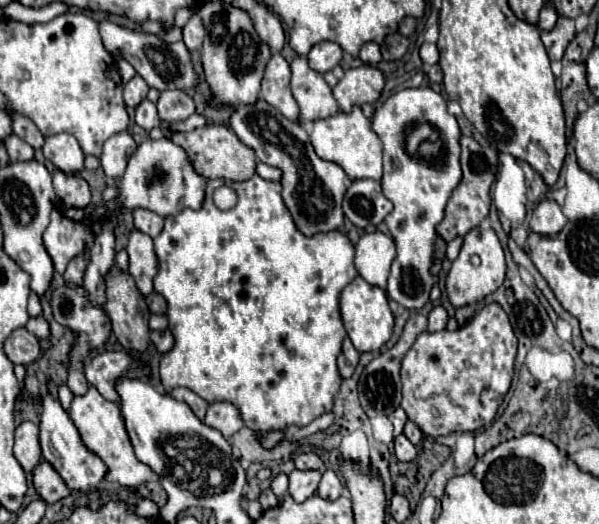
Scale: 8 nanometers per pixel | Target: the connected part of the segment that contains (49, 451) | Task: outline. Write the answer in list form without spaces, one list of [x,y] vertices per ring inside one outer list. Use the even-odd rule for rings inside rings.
[[[47,394],[43,398],[41,406],[41,424],[39,424],[39,440],[41,440],[41,450],[43,458],[59,472],[63,482],[67,484],[69,490],[79,490],[79,492],[93,492],[99,488],[99,484],[107,476],[107,466],[103,466],[103,460],[97,454],[91,454],[87,446],[83,446],[83,440],[79,438],[79,432],[75,430],[75,424],[71,422],[69,414],[61,408],[55,396]]]

